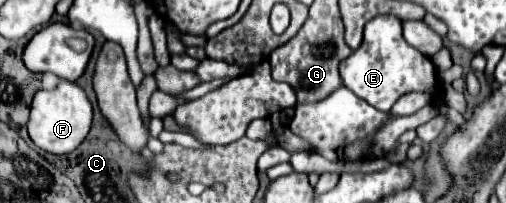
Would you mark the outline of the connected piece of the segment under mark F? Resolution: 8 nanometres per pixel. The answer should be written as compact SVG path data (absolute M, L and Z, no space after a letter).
M60 80L60 84L54 90L38 90L32 108L30 108L30 122L28 122L28 134L32 142L50 152L50 154L70 154L80 146L80 142L86 138L92 124L92 104L86 96L86 92L68 80Z

